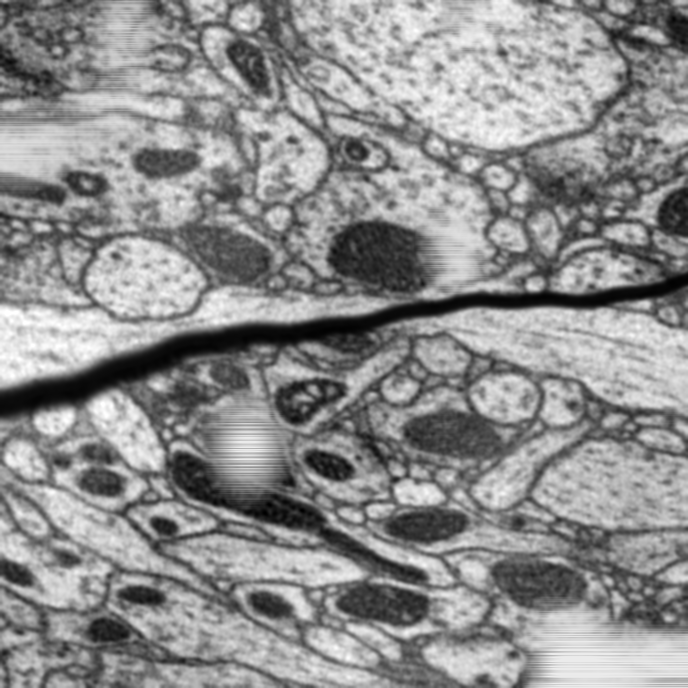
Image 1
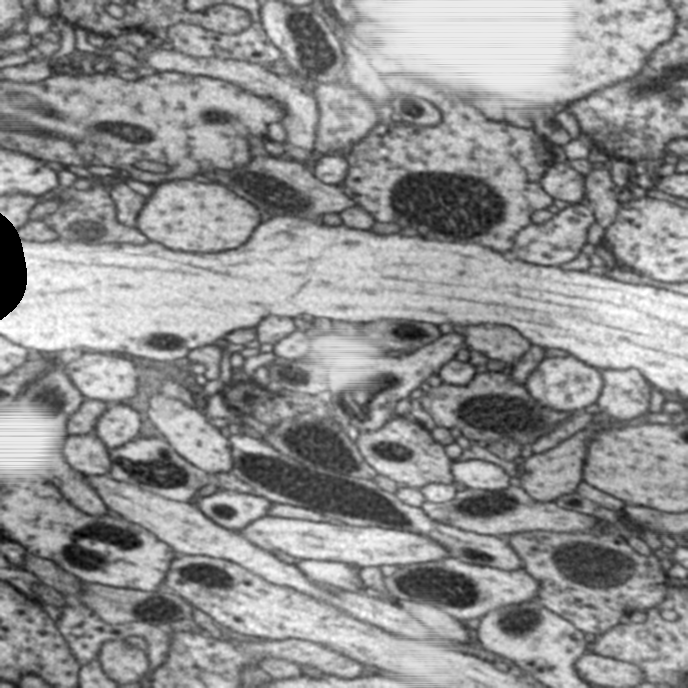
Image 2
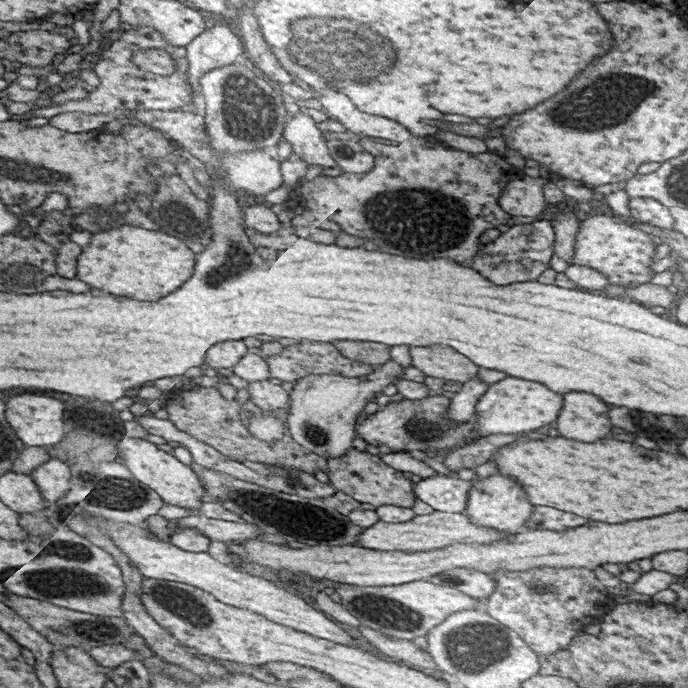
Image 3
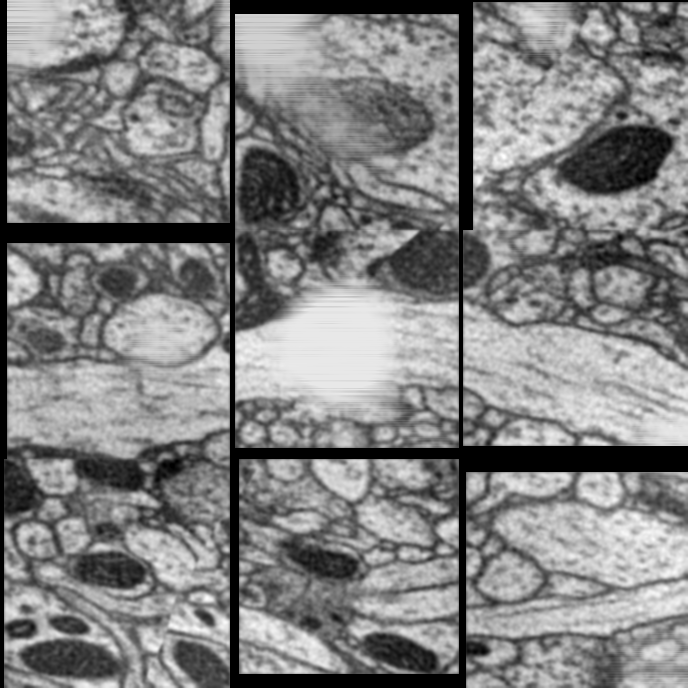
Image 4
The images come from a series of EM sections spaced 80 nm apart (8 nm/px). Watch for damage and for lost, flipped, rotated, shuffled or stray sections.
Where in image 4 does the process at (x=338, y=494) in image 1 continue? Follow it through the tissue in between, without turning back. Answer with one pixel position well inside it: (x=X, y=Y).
(x=404, y=525)

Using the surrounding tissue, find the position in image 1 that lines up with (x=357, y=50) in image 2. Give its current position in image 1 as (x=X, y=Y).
(x=301, y=89)

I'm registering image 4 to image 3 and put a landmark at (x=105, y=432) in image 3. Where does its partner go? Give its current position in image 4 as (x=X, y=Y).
(x=123, y=483)

